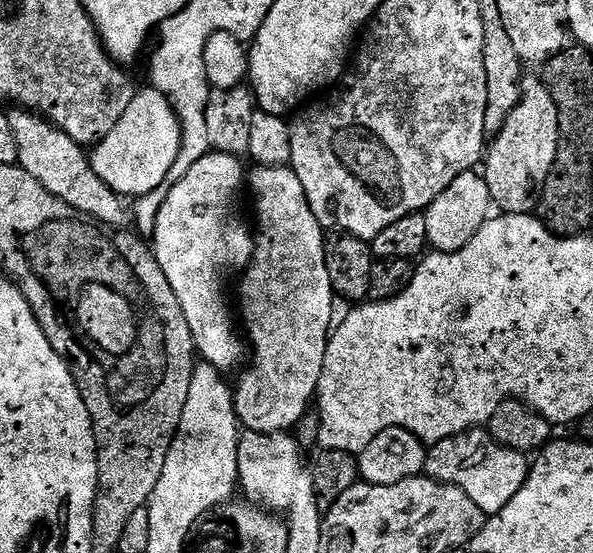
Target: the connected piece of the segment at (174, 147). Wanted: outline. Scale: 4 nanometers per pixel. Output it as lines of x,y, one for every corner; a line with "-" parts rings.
151,86
145,88
145,92
144,89
137,91
130,106
126,106
126,114
118,118
118,126
114,126
114,130
110,130
110,134
106,134
106,138
102,138
90,152
94,174
122,198
129,198
128,196
139,198
165,187
170,170
180,153
180,119
176,117
172,103
156,88

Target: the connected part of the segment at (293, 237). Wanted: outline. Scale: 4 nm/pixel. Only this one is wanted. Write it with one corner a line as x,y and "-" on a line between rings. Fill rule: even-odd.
256,166
253,169
246,184
250,192
252,188
252,196
256,199
257,225
252,260
239,277
240,312
238,308
239,319
240,316
244,319
242,332
250,356
252,352
252,365
241,374
240,385
234,388
236,419
241,429
249,432
288,434
309,415
308,403
313,403
316,387
322,378
322,362
326,358
328,338
334,328
334,293
330,286
330,270
326,270
324,249
326,229
318,222
318,218
314,218
314,210
310,210
310,202
306,202
306,190
302,190
302,182
298,182
298,174
294,174
291,167

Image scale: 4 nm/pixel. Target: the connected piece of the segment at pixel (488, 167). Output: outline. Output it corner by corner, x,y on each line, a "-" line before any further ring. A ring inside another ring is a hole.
525,75
520,85
520,101
514,106
510,118
500,132
491,137
482,161
482,175
492,195
493,205
501,213
535,213
541,188
548,181
552,172
554,158
558,154
560,141
560,114
550,98
550,90
543,79
-
484,168
484,169
483,169

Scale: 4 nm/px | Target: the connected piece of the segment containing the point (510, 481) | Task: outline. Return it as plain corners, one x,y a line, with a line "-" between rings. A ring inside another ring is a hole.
478,427
431,445
424,472
440,484
461,488
478,505
478,510
482,510
485,517
490,517
500,513
510,498
522,490
529,467
530,460
525,453
502,446
491,432

